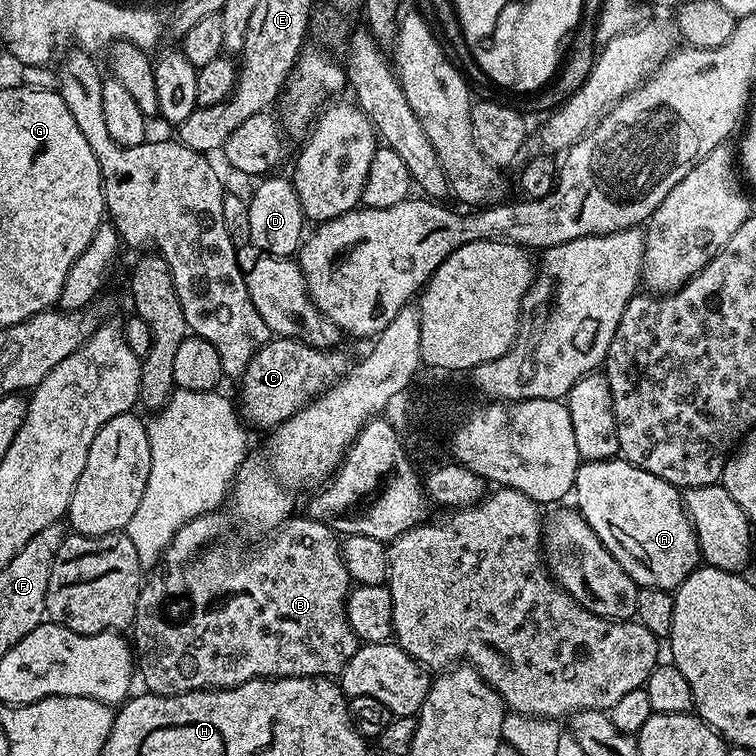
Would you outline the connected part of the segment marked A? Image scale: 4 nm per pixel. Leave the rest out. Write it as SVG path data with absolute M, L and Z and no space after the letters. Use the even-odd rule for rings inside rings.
M613 458L610 460L586 460L581 463L580 468L576 472L574 497L575 496L576 501L574 501L574 507L576 511L579 512L581 518L588 523L590 530L594 530L594 534L598 534L602 546L606 546L606 550L610 550L610 554L614 554L618 566L622 566L622 570L626 570L626 574L630 574L630 578L634 578L634 582L640 588L661 588L667 592L672 592L679 588L680 583L701 563L698 538L694 534L692 524L689 522L688 515L684 509L681 489L674 487L669 480L658 478L658 474L650 474L646 470L634 466L629 460L623 458Z

